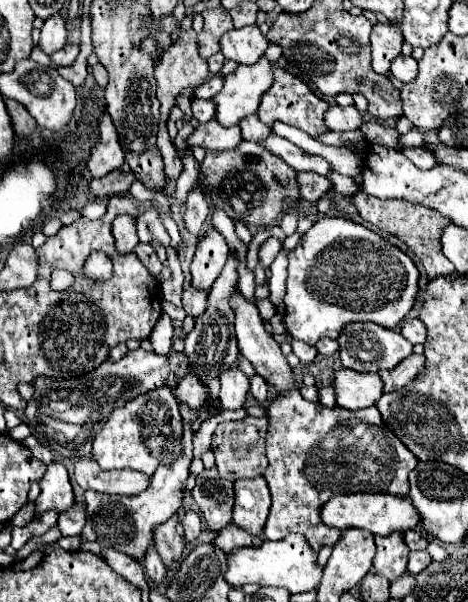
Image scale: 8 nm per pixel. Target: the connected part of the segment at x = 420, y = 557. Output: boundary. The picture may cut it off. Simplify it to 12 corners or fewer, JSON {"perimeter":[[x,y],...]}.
{"perimeter":[[413,551],[407,571],[417,575],[429,563],[427,551]]}

